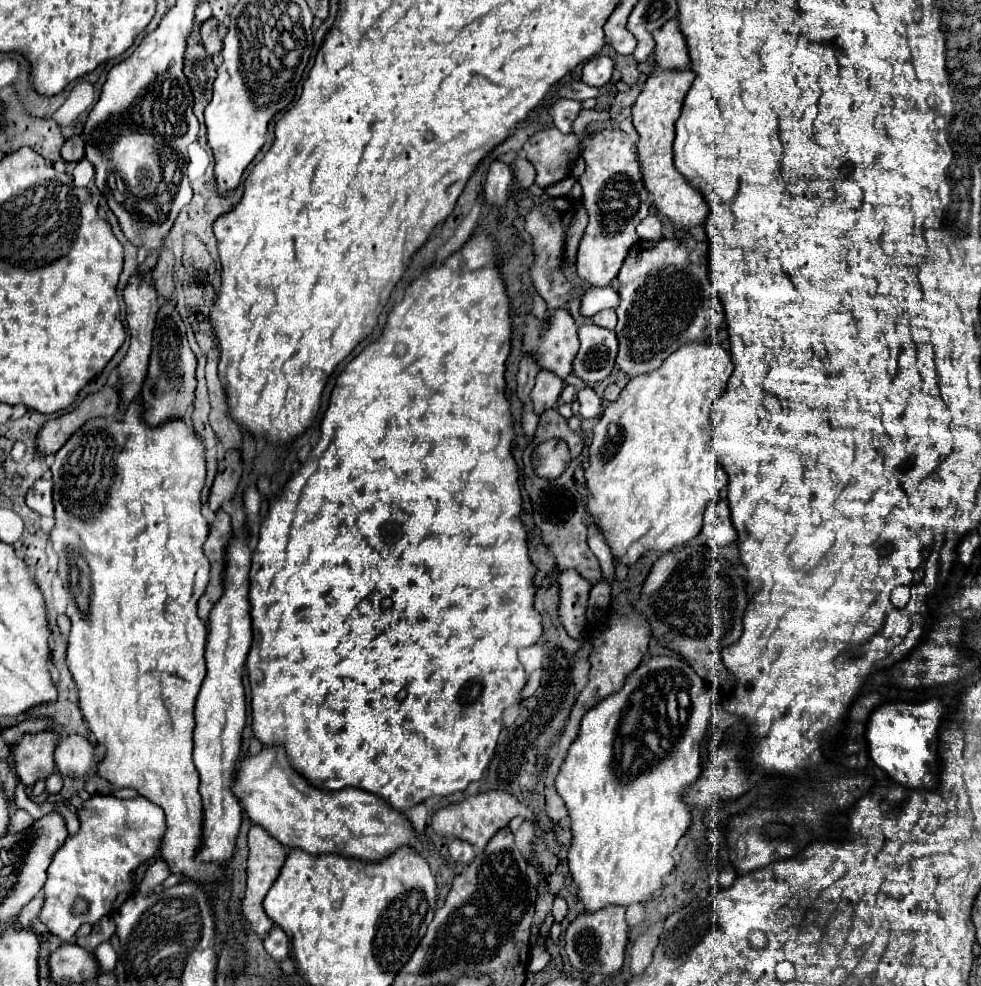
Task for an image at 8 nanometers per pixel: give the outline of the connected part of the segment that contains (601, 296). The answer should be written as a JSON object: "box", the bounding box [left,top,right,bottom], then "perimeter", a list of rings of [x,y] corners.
{"box":[581,286,619,318],"perimeter":[[[607,286],[607,288],[589,288],[585,296],[581,298],[581,316],[591,318],[597,312],[605,308],[617,308],[619,306],[619,294]]]}

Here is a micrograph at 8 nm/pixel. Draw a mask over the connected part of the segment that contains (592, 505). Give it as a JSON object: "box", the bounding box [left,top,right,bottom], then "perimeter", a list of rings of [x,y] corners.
{"box":[585,344,731,566],"perimeter":[[[687,344],[673,352],[655,372],[629,380],[619,398],[603,410],[603,416],[593,428],[585,490],[589,518],[603,534],[613,560],[631,566],[647,552],[665,554],[683,548],[701,532],[705,508],[727,486],[727,474],[711,450],[715,434],[711,406],[727,388],[731,372],[731,358],[719,344]]]}

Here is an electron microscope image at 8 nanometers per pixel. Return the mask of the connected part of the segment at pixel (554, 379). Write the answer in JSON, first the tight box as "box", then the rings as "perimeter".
{"box":[531,372,563,416],"perimeter":[[[539,372],[537,384],[531,390],[535,414],[541,416],[545,410],[553,408],[561,396],[561,390],[563,390],[563,380],[559,376],[555,376],[553,372]]]}

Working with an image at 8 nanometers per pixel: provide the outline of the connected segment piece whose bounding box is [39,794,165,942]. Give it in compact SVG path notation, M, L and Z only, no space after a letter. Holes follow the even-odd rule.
M95 794L89 800L83 800L83 808L77 812L79 816L79 832L73 836L67 836L65 844L55 852L53 862L49 866L49 874L47 874L47 882L43 886L43 908L41 908L41 922L47 926L47 930L51 934L55 934L57 938L71 942L75 932L79 930L79 926L83 922L95 924L99 922L103 916L117 912L117 908L131 896L133 892L133 872L141 862L147 862L159 848L159 840L165 832L165 816L163 810L159 806L155 806L153 802L149 802L147 798L129 798L129 800L121 800L115 798L111 794ZM71 860L75 860L79 866L83 868L71 868ZM75 898L85 898L89 902L89 912L81 914L81 916L73 916L71 914L71 906L75 902Z

